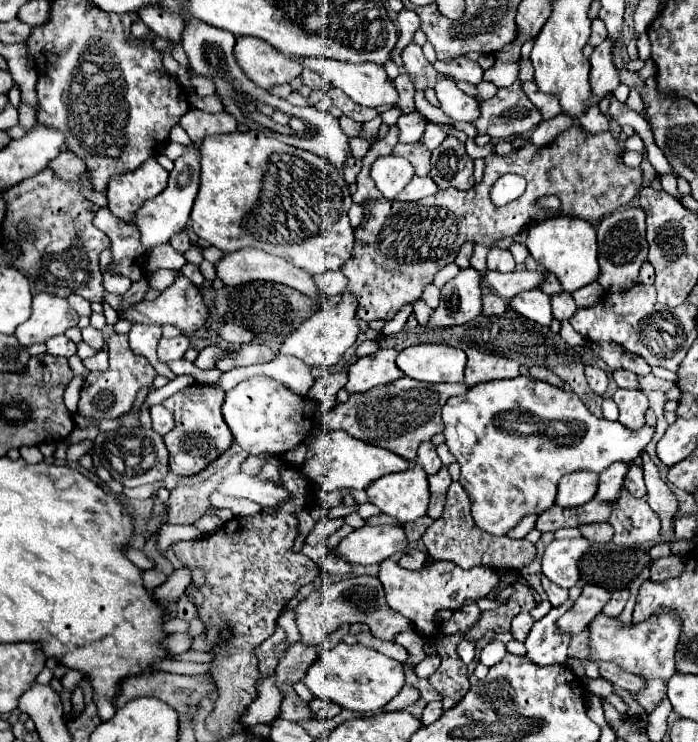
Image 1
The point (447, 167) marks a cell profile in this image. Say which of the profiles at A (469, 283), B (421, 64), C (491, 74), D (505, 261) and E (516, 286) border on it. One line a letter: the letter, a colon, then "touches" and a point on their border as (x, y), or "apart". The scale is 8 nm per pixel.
A: apart
B: apart
C: apart
D: apart
E: apart

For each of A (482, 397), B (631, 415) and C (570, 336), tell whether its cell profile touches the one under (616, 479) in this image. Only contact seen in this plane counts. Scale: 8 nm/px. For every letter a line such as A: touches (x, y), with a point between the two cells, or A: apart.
A: touches (612, 463)
B: apart
C: apart

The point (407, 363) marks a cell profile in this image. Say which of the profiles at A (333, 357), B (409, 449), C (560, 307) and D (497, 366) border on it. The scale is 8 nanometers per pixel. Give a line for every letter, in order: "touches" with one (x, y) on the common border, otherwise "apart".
A: apart
B: touches (431, 382)
C: apart
D: touches (465, 364)

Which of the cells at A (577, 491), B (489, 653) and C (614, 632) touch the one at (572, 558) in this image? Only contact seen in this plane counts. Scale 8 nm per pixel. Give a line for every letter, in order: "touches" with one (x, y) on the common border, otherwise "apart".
A: apart
B: apart
C: apart

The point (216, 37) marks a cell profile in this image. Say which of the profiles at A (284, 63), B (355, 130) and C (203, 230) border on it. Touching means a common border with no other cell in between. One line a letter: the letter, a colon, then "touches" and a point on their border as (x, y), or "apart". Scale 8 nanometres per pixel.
A: touches (242, 69)
B: touches (342, 130)
C: touches (297, 147)

